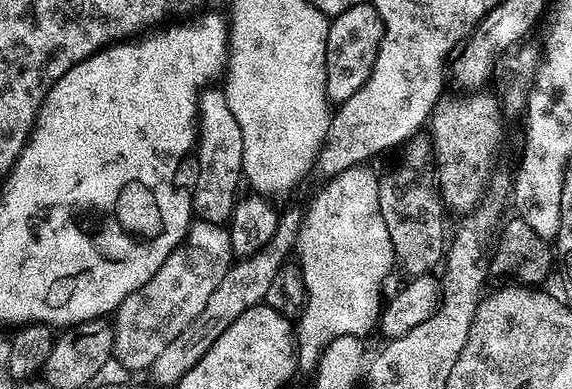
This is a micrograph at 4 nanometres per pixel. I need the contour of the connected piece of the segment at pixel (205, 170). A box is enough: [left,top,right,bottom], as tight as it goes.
[192,86,244,225]

